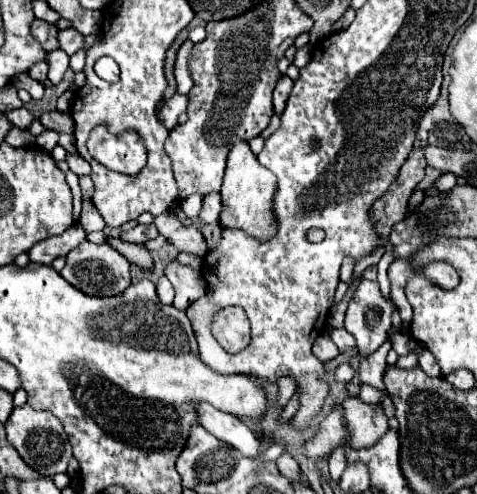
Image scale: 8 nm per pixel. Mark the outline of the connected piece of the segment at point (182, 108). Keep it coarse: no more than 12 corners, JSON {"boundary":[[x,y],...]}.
{"boundary":[[172,95],[162,103],[160,119],[168,129],[186,113],[188,97]]}

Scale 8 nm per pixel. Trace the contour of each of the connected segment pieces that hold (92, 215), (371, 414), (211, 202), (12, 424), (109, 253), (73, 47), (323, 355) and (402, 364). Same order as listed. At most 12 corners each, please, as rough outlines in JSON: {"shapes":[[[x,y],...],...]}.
{"shapes":[[[83,201],[79,223],[85,232],[106,224],[91,201]],[[346,397],[342,407],[354,449],[388,431],[382,403]],[[206,195],[200,219],[218,223],[222,211],[220,195]],[[14,407],[6,433],[28,467],[66,473],[72,447],[50,411]],[[84,241],[60,275],[86,295],[120,295],[130,263],[108,243]],[[68,27],[58,33],[62,51],[74,55],[84,37]],[[328,333],[316,339],[312,353],[322,363],[338,355]],[[420,347],[412,353],[400,356],[396,366],[411,369],[418,365]]]}

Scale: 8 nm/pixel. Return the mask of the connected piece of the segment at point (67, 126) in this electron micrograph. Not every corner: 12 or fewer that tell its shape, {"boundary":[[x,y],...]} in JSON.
{"boundary":[[44,111],[40,121],[46,129],[74,133],[72,117]]}

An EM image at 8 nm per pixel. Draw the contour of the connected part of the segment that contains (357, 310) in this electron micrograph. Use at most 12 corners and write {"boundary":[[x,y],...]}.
{"boundary":[[362,279],[344,327],[362,355],[388,339],[394,301]]}

